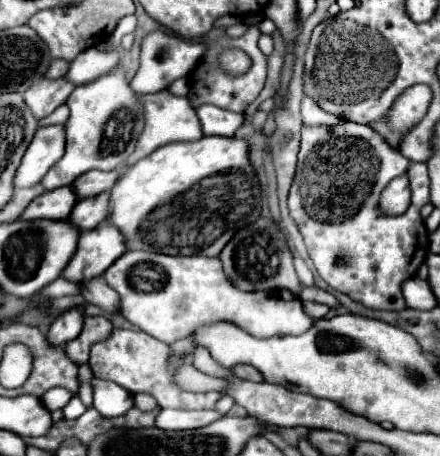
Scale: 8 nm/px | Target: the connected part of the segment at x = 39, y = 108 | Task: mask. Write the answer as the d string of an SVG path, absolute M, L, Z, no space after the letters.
M41 78L37 84L33 84L29 90L23 92L23 100L33 112L33 116L41 120L49 116L57 106L61 106L69 98L73 88L75 84L67 82L65 78L59 78L59 80Z

